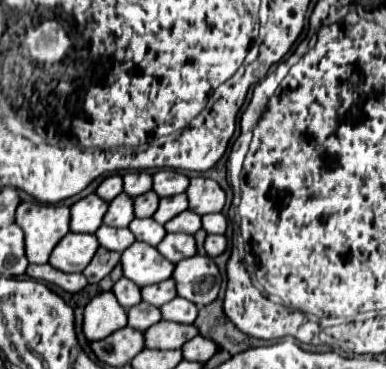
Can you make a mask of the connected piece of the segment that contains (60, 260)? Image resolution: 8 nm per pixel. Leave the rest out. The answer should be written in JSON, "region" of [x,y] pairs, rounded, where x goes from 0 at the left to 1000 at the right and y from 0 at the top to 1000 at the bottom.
{"region":[[[179,629],[153,650],[142,678],[127,694],[127,715],[163,737],[215,737],[215,726],[236,710],[256,656],[241,634],[189,634]]]}

